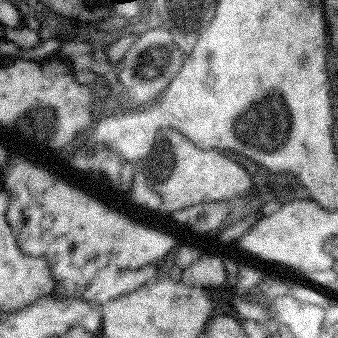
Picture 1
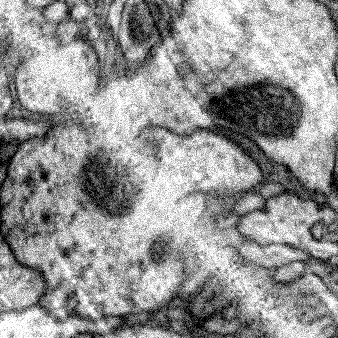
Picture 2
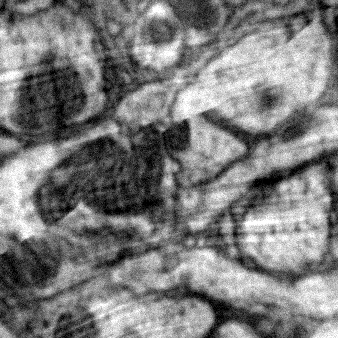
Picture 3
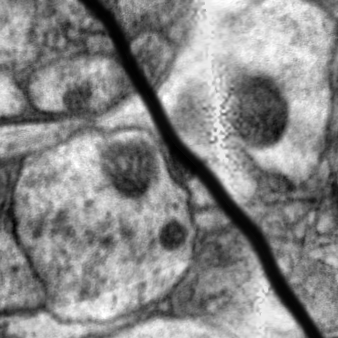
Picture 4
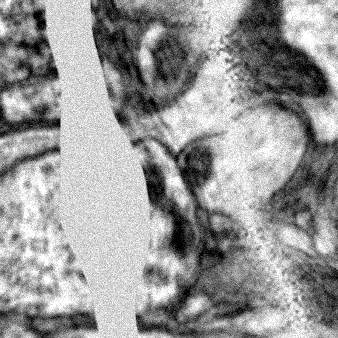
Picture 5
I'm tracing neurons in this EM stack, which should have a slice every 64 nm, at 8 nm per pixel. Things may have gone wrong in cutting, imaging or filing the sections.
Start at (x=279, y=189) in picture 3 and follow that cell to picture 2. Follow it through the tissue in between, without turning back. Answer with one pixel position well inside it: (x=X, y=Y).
(x=288, y=226)

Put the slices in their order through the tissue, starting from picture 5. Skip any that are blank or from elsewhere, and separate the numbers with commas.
5, 4, 2, 1, 3

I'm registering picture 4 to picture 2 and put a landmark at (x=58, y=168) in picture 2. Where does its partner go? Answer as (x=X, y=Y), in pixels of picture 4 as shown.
(x=74, y=163)

